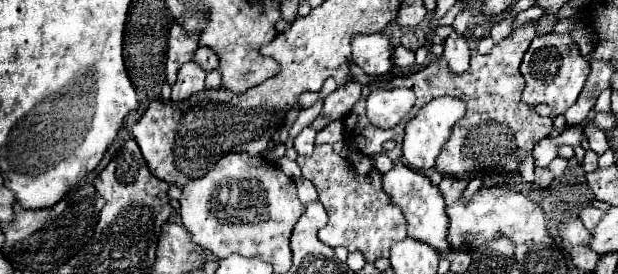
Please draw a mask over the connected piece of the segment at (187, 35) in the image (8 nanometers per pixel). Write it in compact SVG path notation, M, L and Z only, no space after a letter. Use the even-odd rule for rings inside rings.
M177 21L169 27L169 43L167 43L167 55L165 55L165 75L167 83L175 83L177 71L183 63L191 61L195 55L195 49L199 45L199 33L191 33L183 29Z

